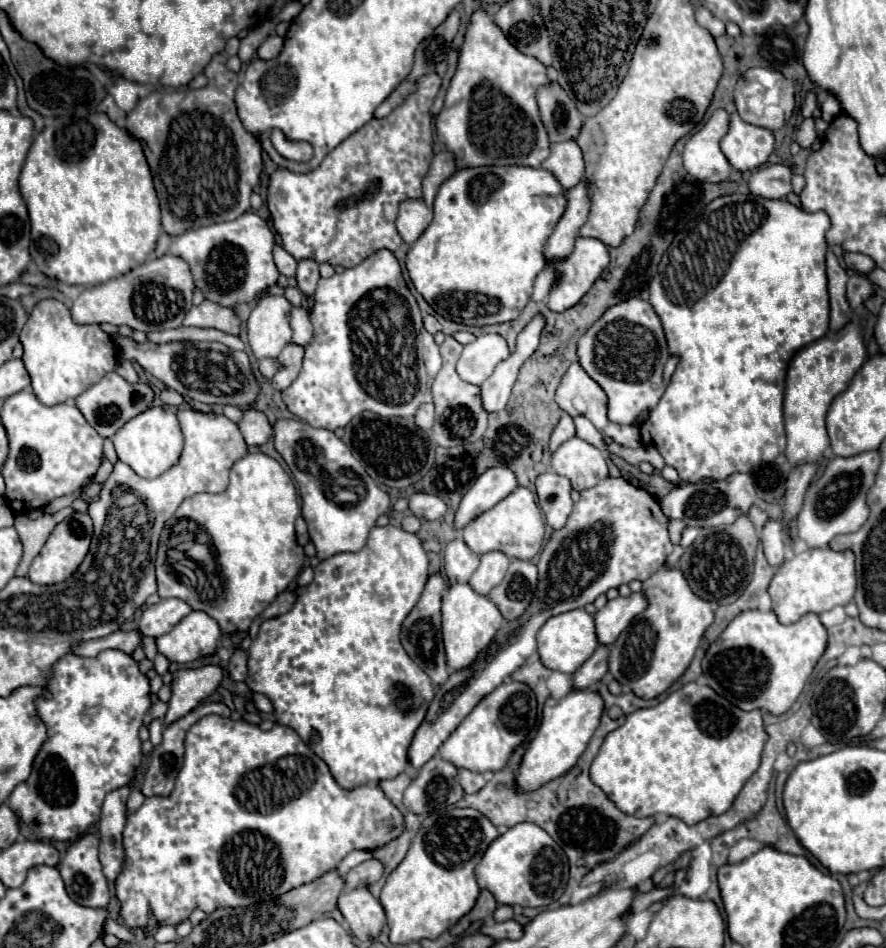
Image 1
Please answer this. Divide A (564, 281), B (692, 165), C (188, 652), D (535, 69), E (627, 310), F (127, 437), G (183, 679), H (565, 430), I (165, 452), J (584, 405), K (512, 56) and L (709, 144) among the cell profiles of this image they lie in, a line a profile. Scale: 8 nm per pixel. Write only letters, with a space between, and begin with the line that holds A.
A
B L
C
D K
E
F I
G
H
J

